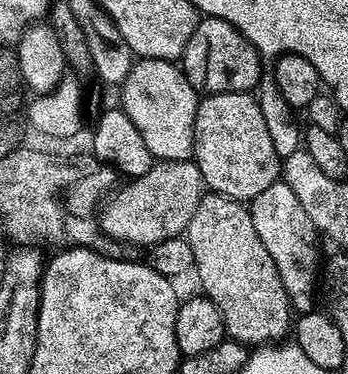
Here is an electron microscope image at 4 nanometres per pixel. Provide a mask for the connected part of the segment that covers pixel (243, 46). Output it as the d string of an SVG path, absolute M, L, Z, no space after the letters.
M205 16L198 19L195 34L191 34L191 42L187 42L185 52L179 64L191 86L198 93L212 94L214 92L253 92L261 80L260 52L231 26L231 22L223 22L218 16Z

